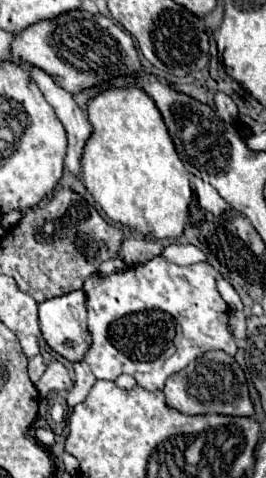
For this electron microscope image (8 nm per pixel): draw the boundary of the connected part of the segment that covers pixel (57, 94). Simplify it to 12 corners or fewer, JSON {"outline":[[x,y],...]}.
{"outline":[[25,66],[67,130],[65,168],[81,170],[91,124],[53,78]]}

